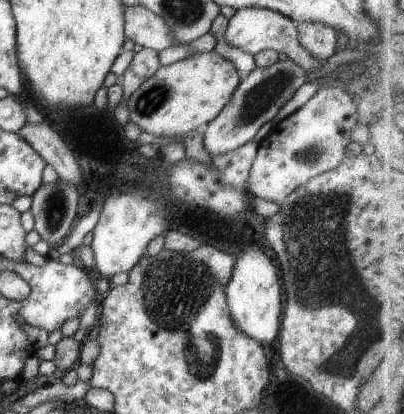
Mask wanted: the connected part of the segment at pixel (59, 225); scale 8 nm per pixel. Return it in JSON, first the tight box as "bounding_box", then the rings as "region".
{"bounding_box":[29,178,78,244],"region":[[[60,178],[52,185],[41,184],[29,209],[34,219],[33,231],[50,244],[64,238],[78,212],[76,200],[77,190]]]}

